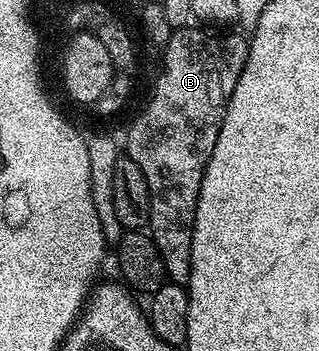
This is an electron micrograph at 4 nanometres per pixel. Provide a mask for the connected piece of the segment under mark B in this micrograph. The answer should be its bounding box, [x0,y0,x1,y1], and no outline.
[125,27,249,286]

